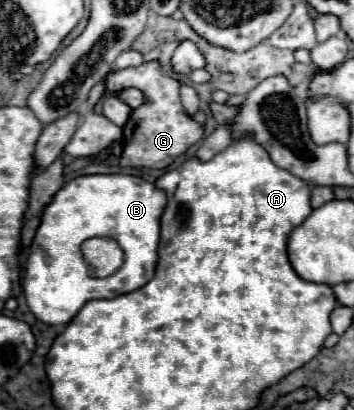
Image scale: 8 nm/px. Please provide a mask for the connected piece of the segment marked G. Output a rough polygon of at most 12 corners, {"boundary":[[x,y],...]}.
{"boundary":[[159,60],[105,76],[145,102],[109,166],[167,168],[203,138]]}

